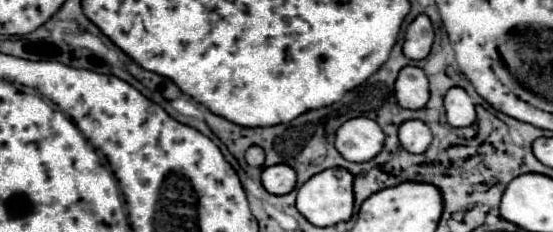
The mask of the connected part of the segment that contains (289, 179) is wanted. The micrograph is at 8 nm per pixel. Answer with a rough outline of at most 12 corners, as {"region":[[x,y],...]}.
{"region":[[288,165],[262,171],[262,185],[272,195],[296,187],[296,173]]}

